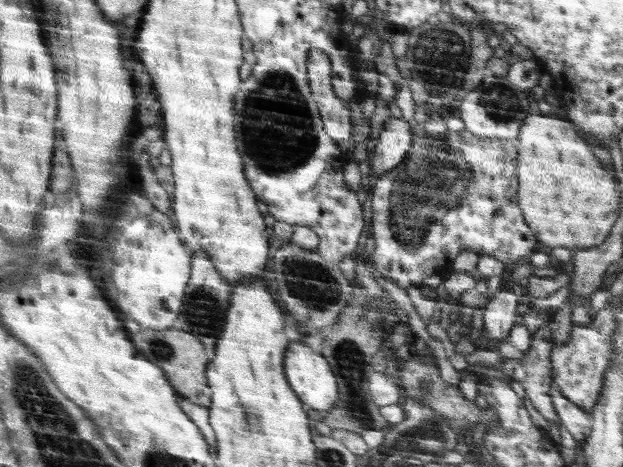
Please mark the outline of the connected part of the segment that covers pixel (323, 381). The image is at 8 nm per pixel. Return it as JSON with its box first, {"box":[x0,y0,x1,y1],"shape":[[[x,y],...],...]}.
{"box":[284,338,338,412],"shape":[[[302,338],[298,341],[293,341],[292,345],[288,346],[288,353],[284,360],[287,380],[291,387],[295,390],[296,395],[299,395],[301,400],[304,400],[304,405],[317,411],[325,412],[330,410],[338,398],[338,387],[336,377],[330,367],[330,363],[320,354],[313,350]]]}

